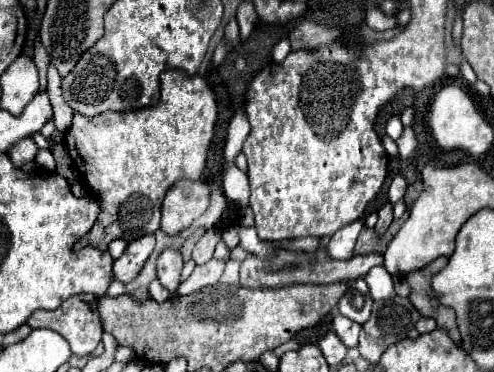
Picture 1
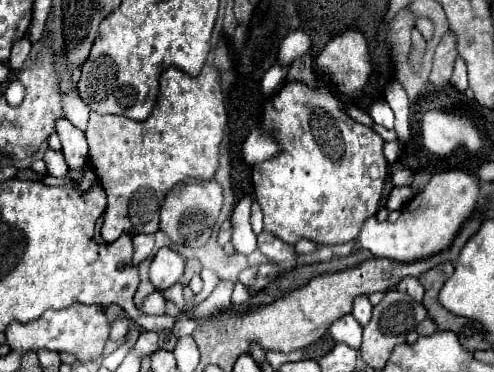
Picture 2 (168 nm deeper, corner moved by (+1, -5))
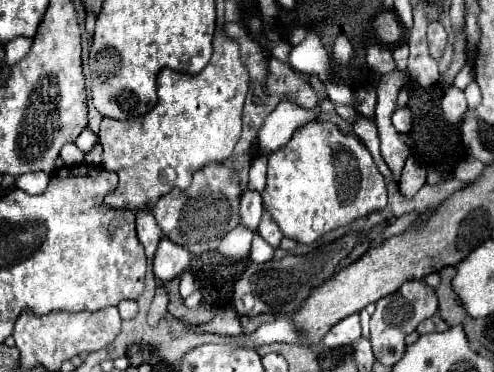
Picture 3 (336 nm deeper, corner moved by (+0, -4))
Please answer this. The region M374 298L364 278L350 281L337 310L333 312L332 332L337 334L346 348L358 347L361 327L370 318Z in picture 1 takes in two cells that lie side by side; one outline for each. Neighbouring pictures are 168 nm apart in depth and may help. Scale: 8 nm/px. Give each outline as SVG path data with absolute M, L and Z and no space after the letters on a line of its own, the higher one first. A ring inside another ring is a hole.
M357 278L355 281L350 281L348 290L338 302L336 312L363 325L370 318L373 302L374 298L364 278Z
M333 312L332 332L337 334L346 348L358 347L358 338L362 325L353 322L338 312Z

